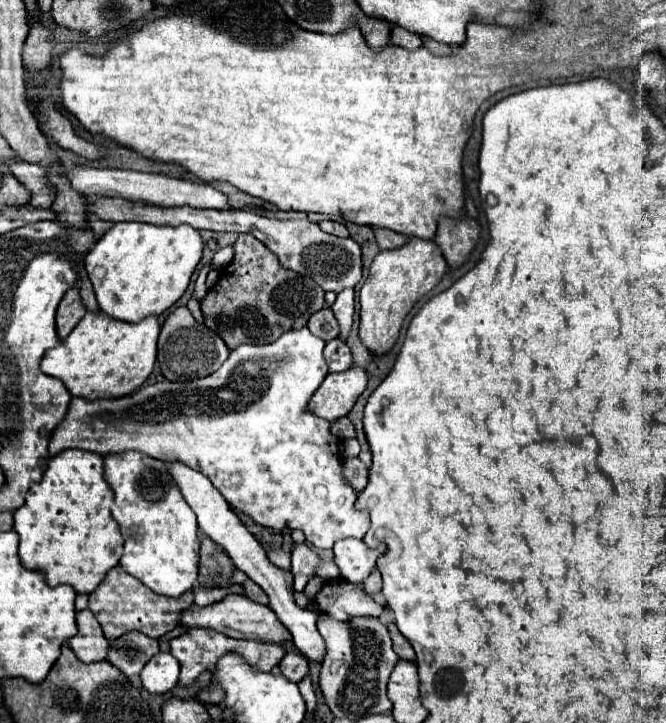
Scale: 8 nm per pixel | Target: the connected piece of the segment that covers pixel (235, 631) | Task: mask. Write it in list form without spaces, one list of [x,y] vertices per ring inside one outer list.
[[[228,594],[224,600],[208,604],[208,606],[196,606],[192,604],[188,610],[180,614],[180,624],[182,628],[212,628],[216,632],[222,632],[230,638],[246,638],[246,640],[258,640],[258,642],[290,642],[292,636],[284,628],[284,624],[276,618],[276,614],[262,604],[252,602],[246,596],[238,594]]]

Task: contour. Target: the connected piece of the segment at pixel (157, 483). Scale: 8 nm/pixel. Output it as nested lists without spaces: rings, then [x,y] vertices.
[[[122,452],[104,456],[104,478],[112,486],[120,514],[120,530],[124,534],[124,554],[120,566],[150,590],[180,598],[192,590],[198,580],[200,540],[196,514],[182,498],[176,482],[166,472],[162,460],[154,460],[142,452]]]

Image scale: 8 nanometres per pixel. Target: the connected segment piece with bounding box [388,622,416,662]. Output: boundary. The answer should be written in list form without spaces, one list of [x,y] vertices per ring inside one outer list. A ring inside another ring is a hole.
[[[388,622],[388,630],[392,634],[392,640],[394,640],[394,652],[398,654],[400,660],[408,660],[408,662],[416,662],[416,654],[412,650],[412,646],[408,644],[408,640],[398,632],[396,624],[394,622]]]

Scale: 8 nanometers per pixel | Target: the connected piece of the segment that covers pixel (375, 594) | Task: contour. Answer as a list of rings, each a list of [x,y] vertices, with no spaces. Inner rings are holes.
[[[374,570],[374,572],[362,582],[362,590],[364,590],[364,594],[368,594],[370,598],[374,598],[376,602],[382,602],[380,588],[382,588],[382,578],[380,578],[380,572]]]

